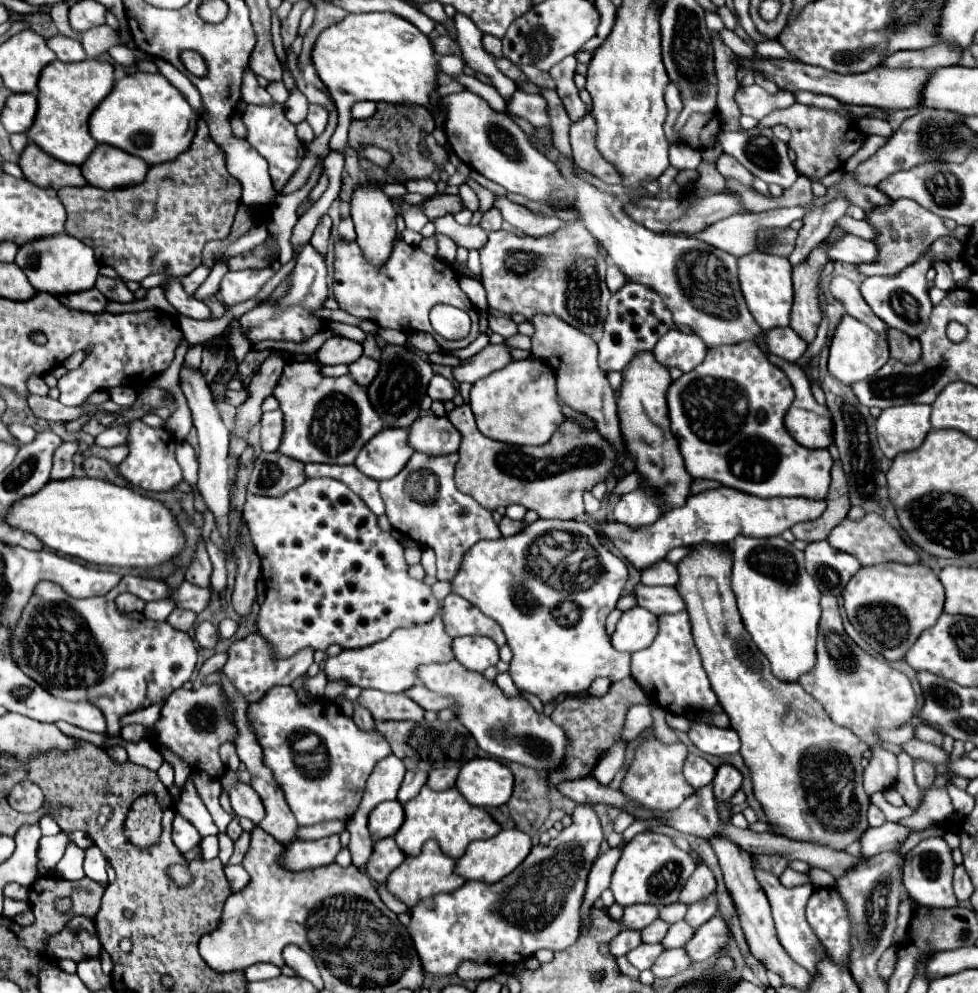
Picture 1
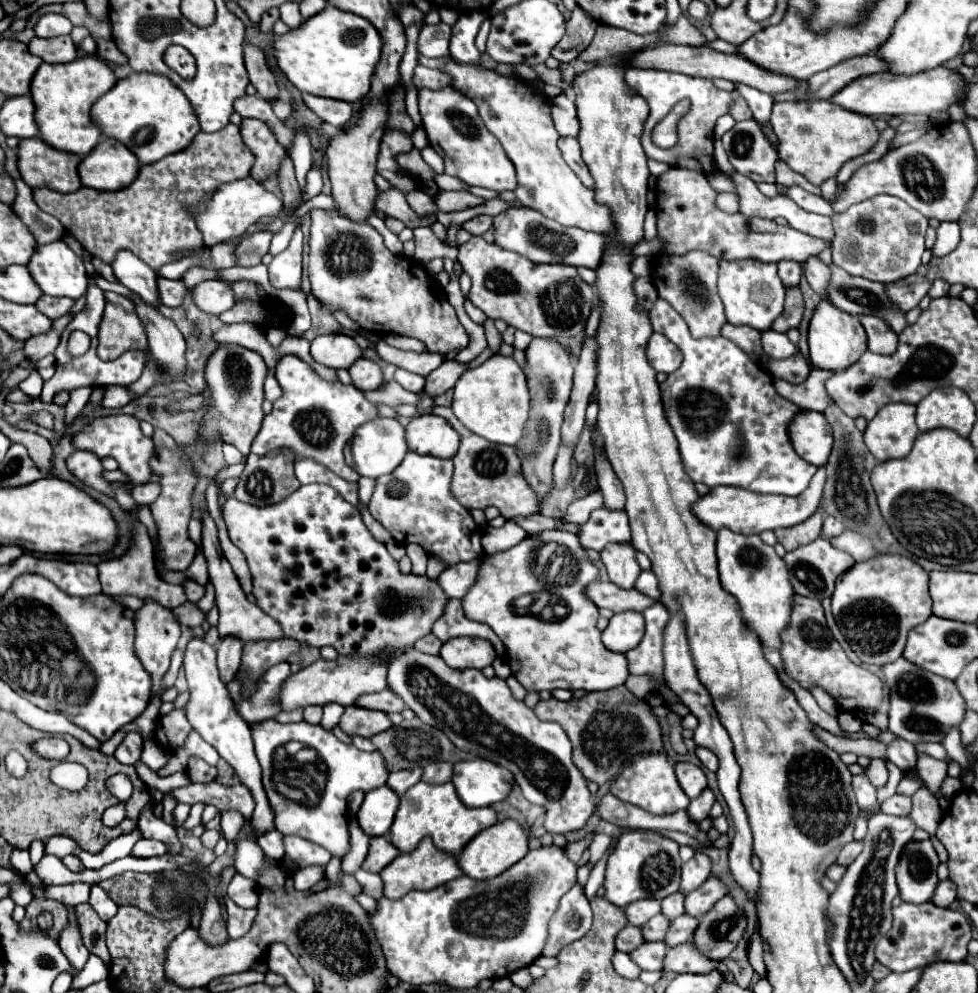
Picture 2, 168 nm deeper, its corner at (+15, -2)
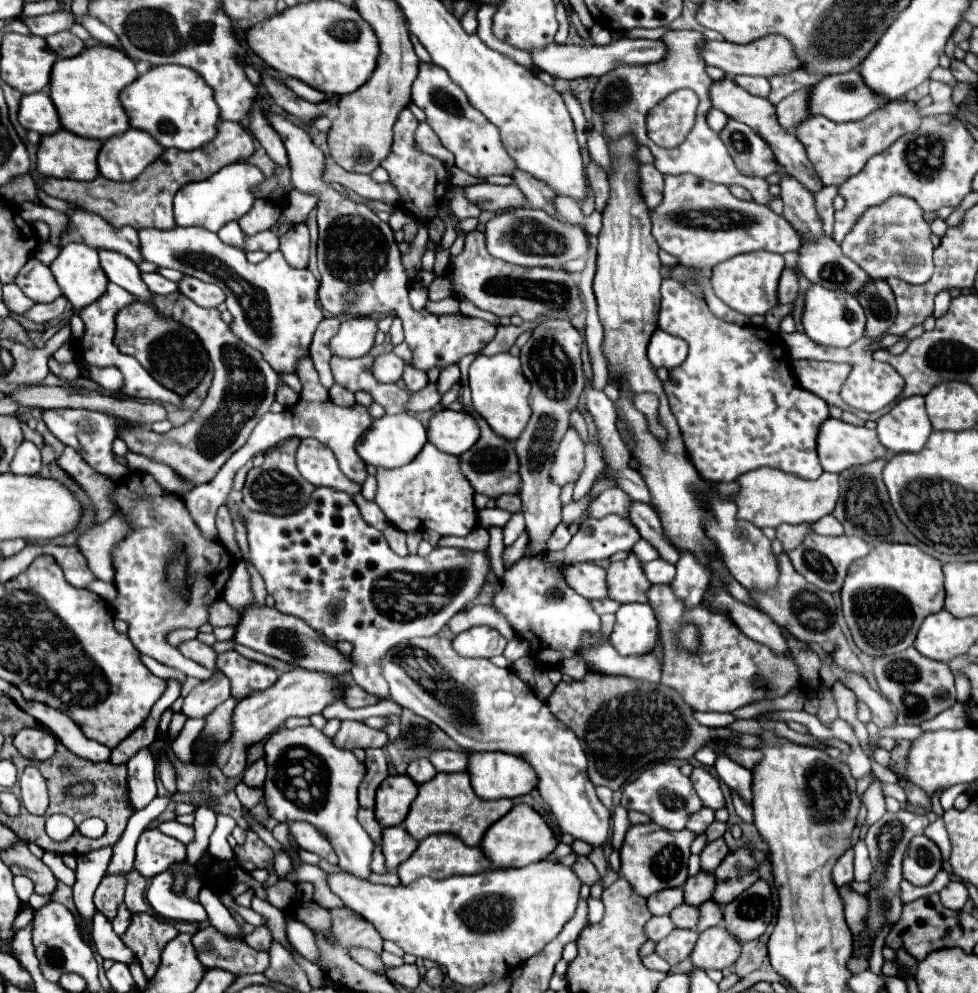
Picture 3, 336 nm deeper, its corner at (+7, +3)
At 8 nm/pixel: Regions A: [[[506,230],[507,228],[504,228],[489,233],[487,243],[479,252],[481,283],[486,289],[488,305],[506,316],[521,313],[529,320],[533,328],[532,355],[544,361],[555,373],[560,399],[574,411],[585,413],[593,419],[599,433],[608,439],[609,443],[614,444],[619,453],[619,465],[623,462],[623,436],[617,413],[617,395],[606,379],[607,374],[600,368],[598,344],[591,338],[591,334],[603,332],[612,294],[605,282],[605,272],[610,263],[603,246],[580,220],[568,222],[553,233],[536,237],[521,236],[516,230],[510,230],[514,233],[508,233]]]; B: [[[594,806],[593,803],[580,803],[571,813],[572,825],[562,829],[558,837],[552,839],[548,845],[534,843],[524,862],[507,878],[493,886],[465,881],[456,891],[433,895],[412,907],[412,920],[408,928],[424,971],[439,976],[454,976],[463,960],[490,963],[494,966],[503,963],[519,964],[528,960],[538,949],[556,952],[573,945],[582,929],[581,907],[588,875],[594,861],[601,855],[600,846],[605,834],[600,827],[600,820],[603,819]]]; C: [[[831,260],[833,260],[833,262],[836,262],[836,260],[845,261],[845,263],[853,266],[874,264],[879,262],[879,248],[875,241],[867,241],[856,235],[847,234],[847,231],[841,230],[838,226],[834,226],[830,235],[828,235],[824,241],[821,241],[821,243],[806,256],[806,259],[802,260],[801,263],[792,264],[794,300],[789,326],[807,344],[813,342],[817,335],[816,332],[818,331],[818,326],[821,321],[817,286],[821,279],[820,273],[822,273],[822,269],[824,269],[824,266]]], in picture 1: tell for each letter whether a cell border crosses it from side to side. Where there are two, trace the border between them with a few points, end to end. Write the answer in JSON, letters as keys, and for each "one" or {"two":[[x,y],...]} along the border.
{"A":{"two":[[528,319],[537,312],[551,313],[590,334]]},"B":"one","C":{"two":[[847,234],[842,236],[827,251],[830,260]]}}

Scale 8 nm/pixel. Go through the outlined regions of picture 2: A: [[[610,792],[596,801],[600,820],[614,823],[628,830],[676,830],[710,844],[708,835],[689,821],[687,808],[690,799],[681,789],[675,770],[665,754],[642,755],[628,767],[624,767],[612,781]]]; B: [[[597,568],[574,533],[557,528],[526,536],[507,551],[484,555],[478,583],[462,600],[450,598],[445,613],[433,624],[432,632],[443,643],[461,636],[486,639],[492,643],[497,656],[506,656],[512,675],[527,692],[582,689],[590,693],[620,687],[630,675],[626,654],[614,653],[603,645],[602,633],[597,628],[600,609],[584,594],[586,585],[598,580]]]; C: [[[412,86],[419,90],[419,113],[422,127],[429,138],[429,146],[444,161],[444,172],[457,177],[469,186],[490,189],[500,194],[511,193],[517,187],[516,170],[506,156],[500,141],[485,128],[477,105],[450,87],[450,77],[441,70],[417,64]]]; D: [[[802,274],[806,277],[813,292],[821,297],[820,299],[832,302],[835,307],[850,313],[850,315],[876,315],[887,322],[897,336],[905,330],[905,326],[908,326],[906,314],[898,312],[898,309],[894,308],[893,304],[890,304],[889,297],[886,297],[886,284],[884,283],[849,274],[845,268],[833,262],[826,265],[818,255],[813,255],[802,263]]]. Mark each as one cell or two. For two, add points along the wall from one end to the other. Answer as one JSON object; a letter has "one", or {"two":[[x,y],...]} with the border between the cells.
{"A":{"two":[[610,792],[621,800],[635,804],[654,815],[668,814],[681,809],[685,810]]},"B":{"two":[[462,600],[462,609],[466,615],[473,620],[484,622],[504,644],[506,655]]},"C":{"two":[[449,86],[434,89],[425,87],[417,89]]},"D":{"two":[[829,265],[829,279],[825,286],[825,295],[828,299]]}}

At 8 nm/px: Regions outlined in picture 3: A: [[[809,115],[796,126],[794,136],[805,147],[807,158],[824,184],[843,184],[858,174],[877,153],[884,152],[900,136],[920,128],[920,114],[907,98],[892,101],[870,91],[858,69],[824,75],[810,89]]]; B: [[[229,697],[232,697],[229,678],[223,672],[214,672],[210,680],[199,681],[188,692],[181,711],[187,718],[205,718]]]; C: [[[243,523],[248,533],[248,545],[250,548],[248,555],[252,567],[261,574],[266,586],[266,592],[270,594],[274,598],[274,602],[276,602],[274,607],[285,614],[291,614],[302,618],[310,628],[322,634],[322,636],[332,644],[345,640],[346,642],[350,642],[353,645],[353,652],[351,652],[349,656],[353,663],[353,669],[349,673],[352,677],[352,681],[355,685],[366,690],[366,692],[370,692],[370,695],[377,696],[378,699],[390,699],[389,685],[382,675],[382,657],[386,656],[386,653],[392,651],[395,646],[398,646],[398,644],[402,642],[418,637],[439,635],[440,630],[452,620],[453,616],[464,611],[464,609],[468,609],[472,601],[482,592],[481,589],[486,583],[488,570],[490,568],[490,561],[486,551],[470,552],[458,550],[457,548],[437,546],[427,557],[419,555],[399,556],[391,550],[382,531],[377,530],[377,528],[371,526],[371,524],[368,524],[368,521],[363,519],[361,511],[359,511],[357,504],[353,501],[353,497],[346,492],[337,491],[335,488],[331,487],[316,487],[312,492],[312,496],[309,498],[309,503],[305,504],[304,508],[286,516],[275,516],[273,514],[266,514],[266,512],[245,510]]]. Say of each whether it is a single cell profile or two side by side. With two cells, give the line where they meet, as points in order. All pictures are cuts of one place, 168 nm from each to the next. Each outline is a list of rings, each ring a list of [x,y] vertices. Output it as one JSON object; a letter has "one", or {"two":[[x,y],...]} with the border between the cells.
{"A":{"two":[[891,101],[870,111],[861,119],[837,122],[820,114],[810,115]]},"B":"one","C":"one"}

